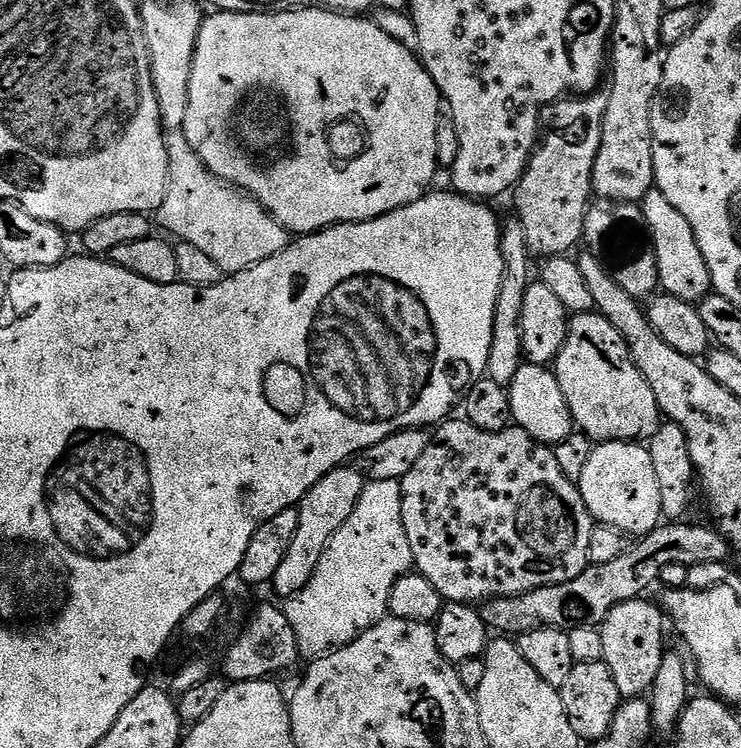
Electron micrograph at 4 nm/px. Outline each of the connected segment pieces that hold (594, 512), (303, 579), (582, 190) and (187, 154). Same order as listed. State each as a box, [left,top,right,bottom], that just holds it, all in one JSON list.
[[578,440,662,538],[270,466,366,598],[514,90,608,258],[158,131,290,274]]

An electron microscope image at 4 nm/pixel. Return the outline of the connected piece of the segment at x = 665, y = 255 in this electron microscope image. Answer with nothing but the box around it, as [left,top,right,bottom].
[642,190,713,305]

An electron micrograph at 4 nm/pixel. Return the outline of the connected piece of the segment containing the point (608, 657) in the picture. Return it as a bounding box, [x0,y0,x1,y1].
[599,598,666,697]

